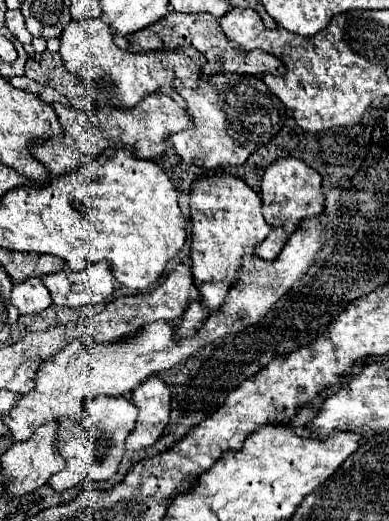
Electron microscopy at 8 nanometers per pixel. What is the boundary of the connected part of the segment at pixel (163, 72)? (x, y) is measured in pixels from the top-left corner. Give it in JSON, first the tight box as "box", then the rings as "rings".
{"box":[59,19,205,107],"rings":[[[85,19],[85,21],[71,21],[61,33],[61,51],[59,55],[65,61],[65,67],[87,79],[89,93],[97,101],[97,105],[109,107],[135,107],[145,95],[161,89],[171,87],[173,77],[179,77],[187,87],[197,85],[201,75],[201,65],[205,57],[191,45],[177,47],[169,51],[149,51],[149,53],[133,53],[127,49],[119,49],[113,43],[113,35],[109,25],[101,19]]]}

